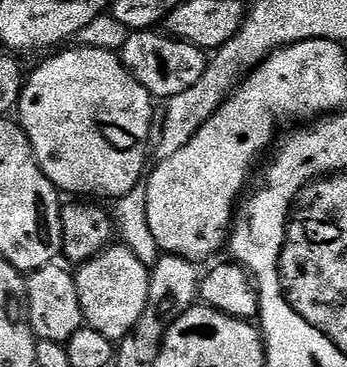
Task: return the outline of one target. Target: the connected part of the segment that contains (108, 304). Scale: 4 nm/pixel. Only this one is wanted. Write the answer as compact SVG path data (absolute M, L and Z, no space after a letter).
M121 243L111 244L93 261L85 262L79 269L82 270L77 270L74 282L80 295L85 324L100 331L100 335L109 341L120 343L134 332L136 323L140 323L140 315L144 315L150 294L151 270Z

